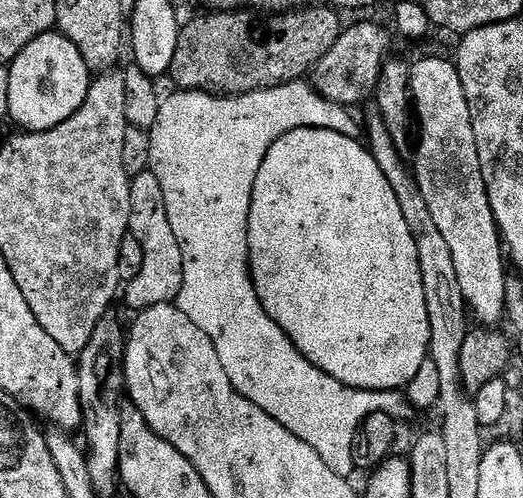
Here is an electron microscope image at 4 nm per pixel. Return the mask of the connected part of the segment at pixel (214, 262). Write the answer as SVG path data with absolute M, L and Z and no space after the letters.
M303 81L286 83L284 87L274 87L264 91L254 91L248 95L206 95L203 91L174 92L159 104L156 123L149 130L149 169L161 184L161 197L165 197L165 213L173 228L173 237L181 249L183 262L183 284L179 290L177 306L217 349L221 369L241 397L245 397L262 409L273 421L277 421L305 441L325 461L325 465L337 475L351 477L357 470L355 461L355 437L365 420L385 415L396 421L409 411L406 396L400 391L385 391L373 407L359 409L355 403L369 399L366 392L357 392L346 387L341 381L329 377L321 369L304 360L303 354L291 344L291 339L265 313L251 280L251 265L247 254L247 222L253 197L253 185L261 169L265 153L269 153L272 143L280 135L298 127L329 129L333 133L359 139L361 127L355 124L348 108L329 101L317 94L314 87Z

